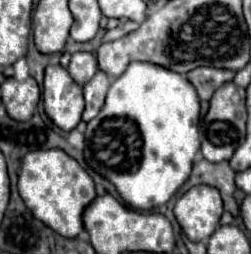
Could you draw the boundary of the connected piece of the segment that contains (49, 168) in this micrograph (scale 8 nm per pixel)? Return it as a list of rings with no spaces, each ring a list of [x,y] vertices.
[[[36,150],[22,158],[18,190],[28,210],[64,238],[76,238],[84,230],[82,214],[96,198],[94,180],[64,150]]]

